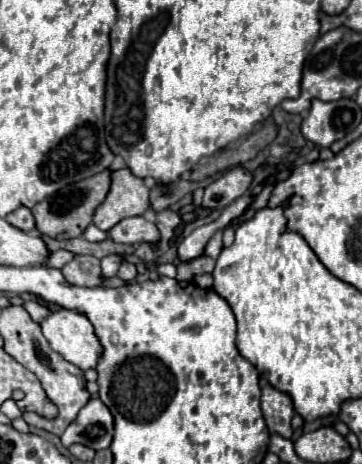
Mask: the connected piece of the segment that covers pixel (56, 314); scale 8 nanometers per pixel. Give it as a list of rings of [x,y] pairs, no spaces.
[[[60,308],[50,312],[40,322],[40,328],[50,348],[64,360],[80,370],[96,366],[96,360],[100,358],[100,342],[96,340],[92,324],[88,324],[86,316]]]

